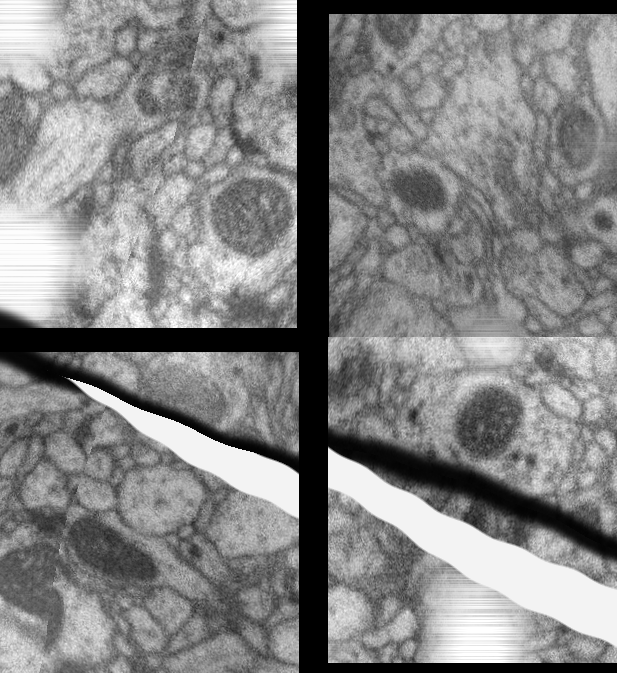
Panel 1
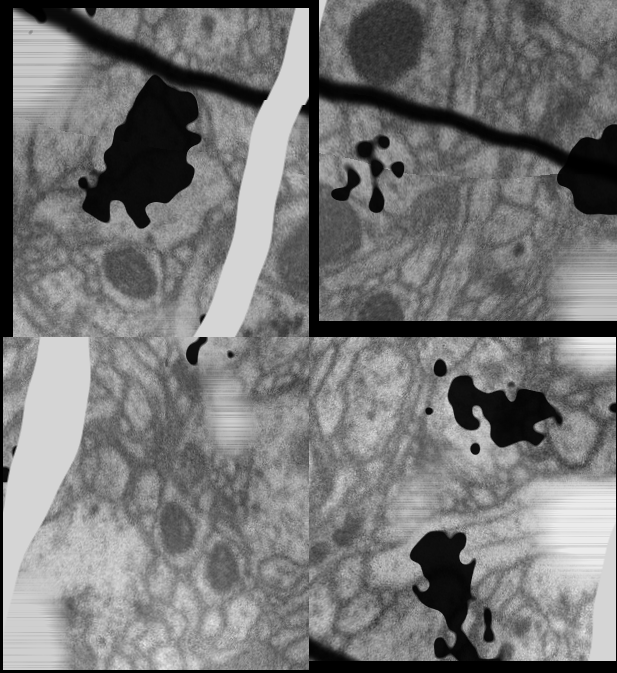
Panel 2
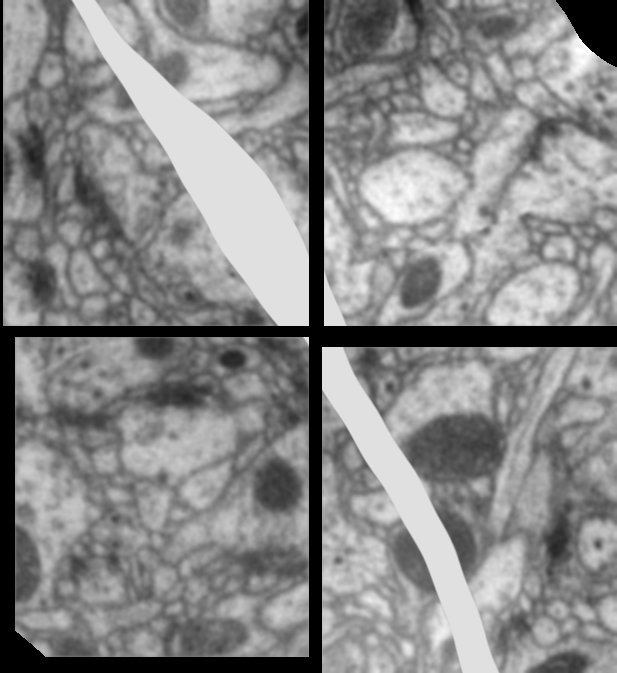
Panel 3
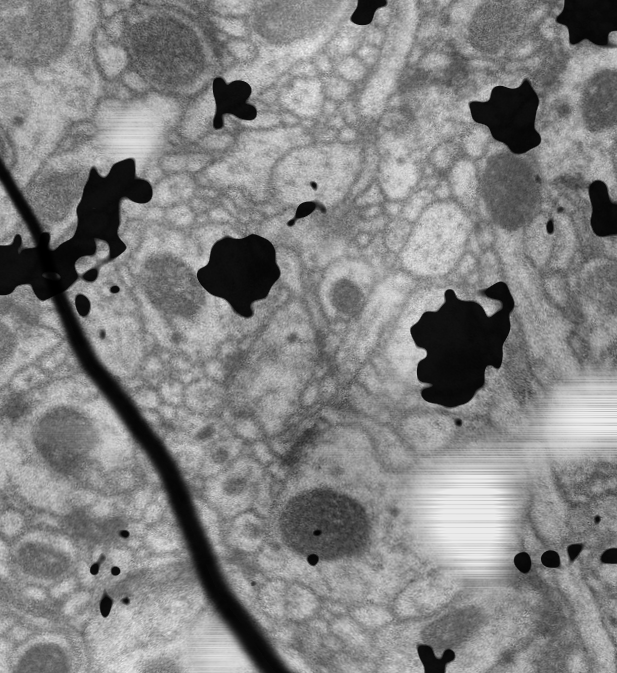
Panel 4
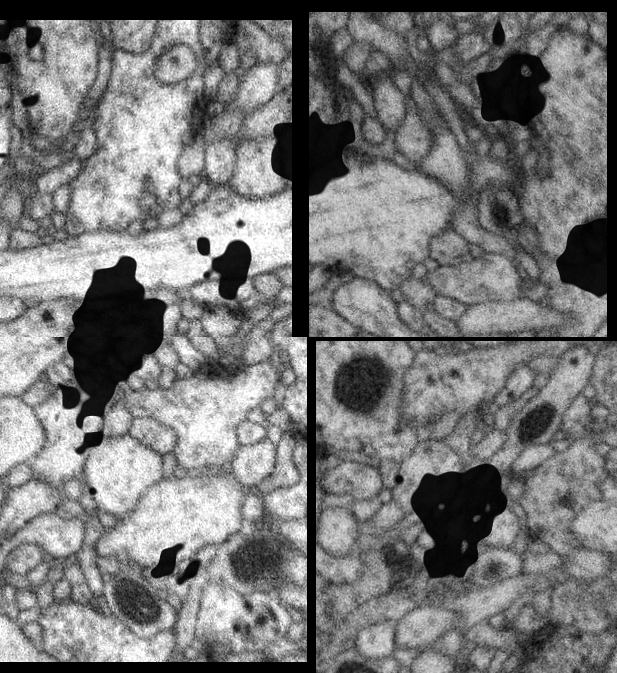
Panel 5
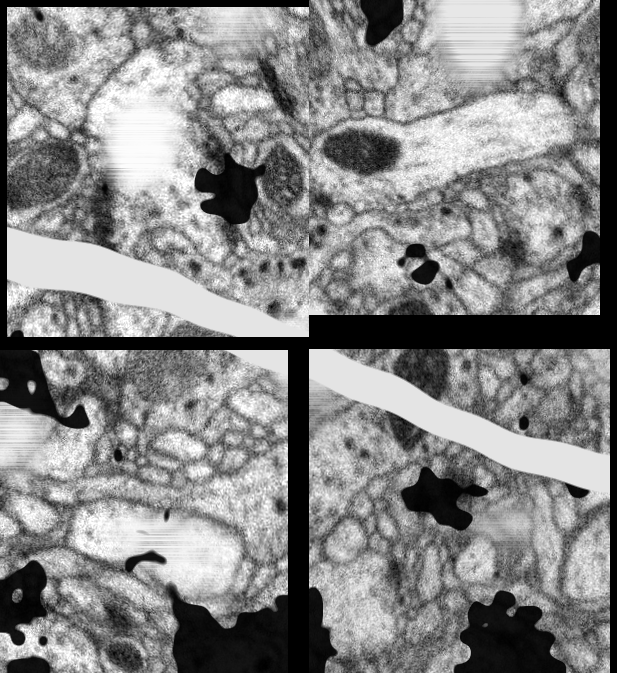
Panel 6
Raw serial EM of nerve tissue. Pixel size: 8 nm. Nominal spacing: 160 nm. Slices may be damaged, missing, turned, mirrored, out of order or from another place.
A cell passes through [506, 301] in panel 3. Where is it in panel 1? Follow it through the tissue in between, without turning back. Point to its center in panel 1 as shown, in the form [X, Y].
[154, 500]

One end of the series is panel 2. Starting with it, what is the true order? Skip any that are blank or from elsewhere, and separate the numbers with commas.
2, 5, 6, 1, 4, 3

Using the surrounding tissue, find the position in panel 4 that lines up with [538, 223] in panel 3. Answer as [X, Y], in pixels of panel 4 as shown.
[398, 196]

